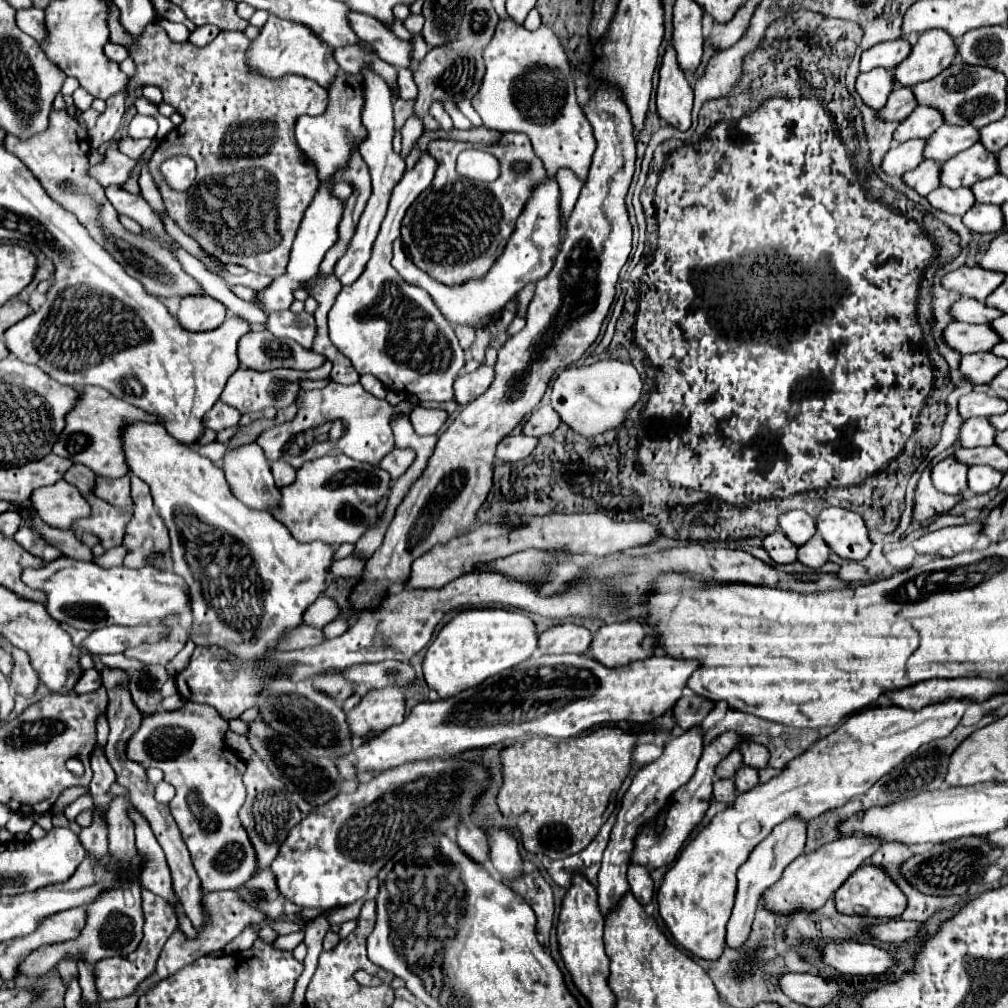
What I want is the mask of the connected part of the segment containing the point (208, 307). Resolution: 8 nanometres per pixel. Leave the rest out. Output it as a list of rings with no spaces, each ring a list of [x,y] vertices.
[[[187,295],[181,299],[177,313],[179,323],[187,331],[211,331],[225,321],[227,307],[209,295]]]

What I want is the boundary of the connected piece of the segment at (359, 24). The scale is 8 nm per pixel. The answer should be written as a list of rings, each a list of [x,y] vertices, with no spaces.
[[[351,11],[349,13],[349,25],[355,31],[355,35],[369,43],[375,53],[391,63],[393,67],[409,67],[411,65],[411,43],[403,41],[399,37],[395,37],[393,31],[385,31],[385,27],[381,27],[381,23],[377,23],[377,19],[369,17],[369,15],[361,15]]]

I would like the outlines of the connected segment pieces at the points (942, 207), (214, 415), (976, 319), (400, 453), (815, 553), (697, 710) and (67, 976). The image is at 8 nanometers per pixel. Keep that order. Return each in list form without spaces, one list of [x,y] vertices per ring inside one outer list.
[[[939,187],[939,189],[931,191],[925,199],[931,203],[931,207],[935,207],[943,213],[949,213],[949,215],[965,215],[975,205],[971,189]]]
[[[217,401],[217,403],[213,405],[213,409],[205,413],[203,425],[205,425],[207,429],[221,431],[221,429],[227,429],[227,427],[239,425],[239,419],[241,419],[241,413],[239,413],[235,407]]]
[[[961,297],[951,309],[949,315],[953,321],[963,321],[963,323],[989,323],[1001,315],[1001,311],[987,307],[985,303],[979,303],[975,299],[965,299]]]
[[[395,449],[381,461],[381,467],[389,471],[393,479],[397,479],[411,467],[413,461],[415,461],[415,453],[411,449]]]
[[[817,533],[807,543],[797,547],[797,561],[803,563],[805,567],[819,569],[821,565],[825,565],[827,557],[829,557],[829,547],[825,547],[825,541]]]
[[[683,695],[673,707],[675,723],[681,729],[695,727],[703,721],[703,717],[711,711],[711,707],[713,703],[709,699],[703,699],[701,695]]]
[[[67,957],[67,959],[63,959],[61,963],[59,963],[59,973],[61,973],[61,977],[63,977],[63,981],[65,981],[65,985],[71,981],[71,977],[75,977],[77,975],[77,959],[73,959],[73,957]]]

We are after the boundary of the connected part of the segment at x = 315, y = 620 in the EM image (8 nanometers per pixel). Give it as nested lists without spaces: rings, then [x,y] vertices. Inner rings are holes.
[[[321,595],[315,603],[311,603],[307,607],[307,611],[303,613],[303,623],[311,625],[311,627],[325,627],[327,623],[331,623],[335,617],[339,615],[339,607],[331,597]]]

